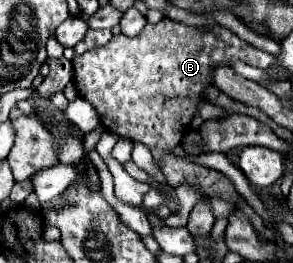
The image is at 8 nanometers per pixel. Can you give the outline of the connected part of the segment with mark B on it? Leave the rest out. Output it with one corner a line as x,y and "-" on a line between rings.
163,18
159,24
147,24
133,38
117,34
111,42
107,42
107,46
73,56
71,62
75,70
75,86
81,98
91,102
97,110
101,124
121,138
147,144
153,158
163,160
161,172
171,188
189,184
209,194
209,198
213,196
233,204
237,210
247,214
259,235
275,241
273,231
266,228
262,218
245,202
245,198
237,194
233,182
225,174
171,156
171,150
185,136
189,122
197,116
197,102
201,100
203,86
211,82
211,66
217,66
219,62
231,64
235,58
263,70
275,66
273,54
249,46
225,26
213,24
213,30
207,30

